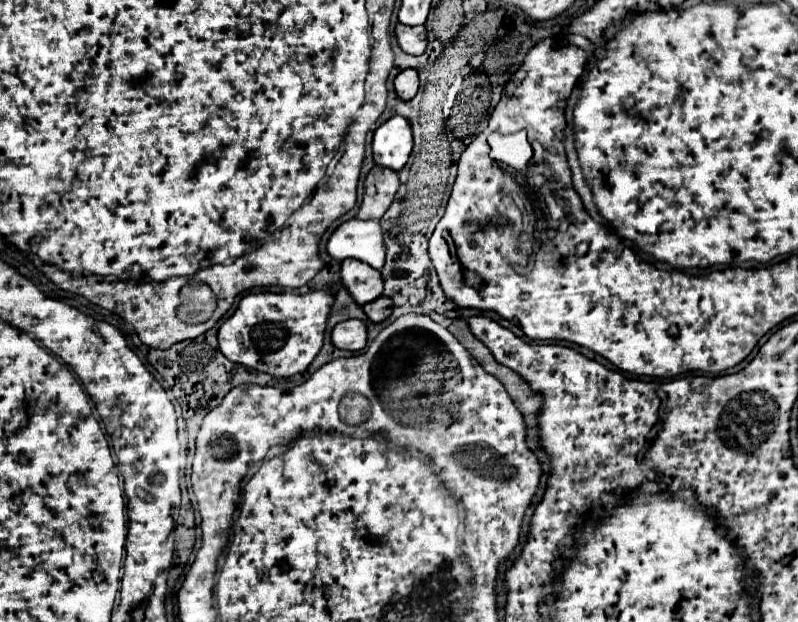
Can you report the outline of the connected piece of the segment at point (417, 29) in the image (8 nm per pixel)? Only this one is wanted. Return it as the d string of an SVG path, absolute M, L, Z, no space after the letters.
M397 23L395 27L395 35L397 35L397 41L401 45L401 49L409 55L421 55L427 47L427 31L425 31L425 25L403 25L403 23Z

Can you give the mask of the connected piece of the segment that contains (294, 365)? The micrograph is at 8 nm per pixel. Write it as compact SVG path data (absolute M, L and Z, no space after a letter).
M263 291L245 295L237 311L219 329L219 349L229 361L273 377L303 373L323 347L331 305L333 293L329 291L311 291L305 295Z

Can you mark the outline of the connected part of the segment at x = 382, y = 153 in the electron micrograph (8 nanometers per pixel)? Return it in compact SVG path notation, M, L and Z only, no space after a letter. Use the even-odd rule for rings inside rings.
M395 115L385 121L373 135L373 159L377 165L403 169L413 149L411 125L405 117Z

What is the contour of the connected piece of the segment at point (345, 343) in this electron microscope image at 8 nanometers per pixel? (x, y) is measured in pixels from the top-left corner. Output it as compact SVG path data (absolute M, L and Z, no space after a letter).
M349 319L335 325L331 333L333 345L347 351L361 351L367 345L367 327L361 319Z

